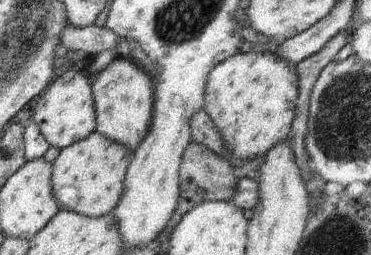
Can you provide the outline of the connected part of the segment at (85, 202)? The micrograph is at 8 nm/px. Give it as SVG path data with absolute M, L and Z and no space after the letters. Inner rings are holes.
M98 132L63 148L54 160L53 191L62 209L99 217L110 214L123 197L132 152L121 142Z

